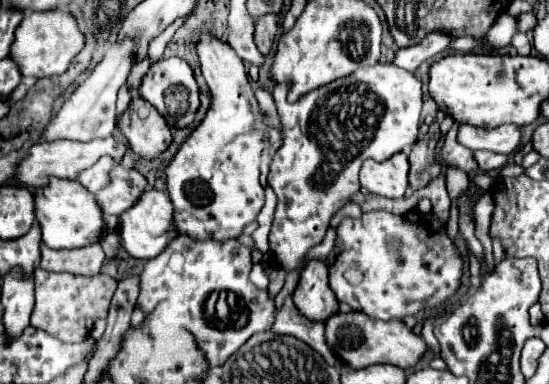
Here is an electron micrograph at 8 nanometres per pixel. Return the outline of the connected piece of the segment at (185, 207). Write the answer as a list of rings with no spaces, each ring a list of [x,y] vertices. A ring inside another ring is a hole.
[[[203,33],[195,49],[213,101],[201,125],[185,139],[167,167],[167,189],[175,207],[175,229],[193,239],[237,239],[243,227],[253,221],[263,207],[265,195],[259,183],[259,165],[269,149],[269,131],[255,101],[249,99],[253,87],[233,47],[213,33]]]

